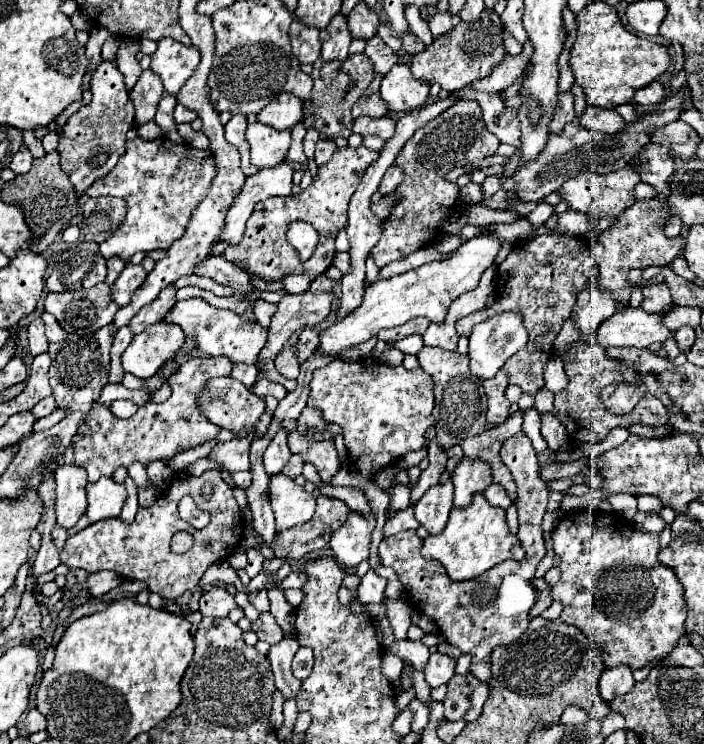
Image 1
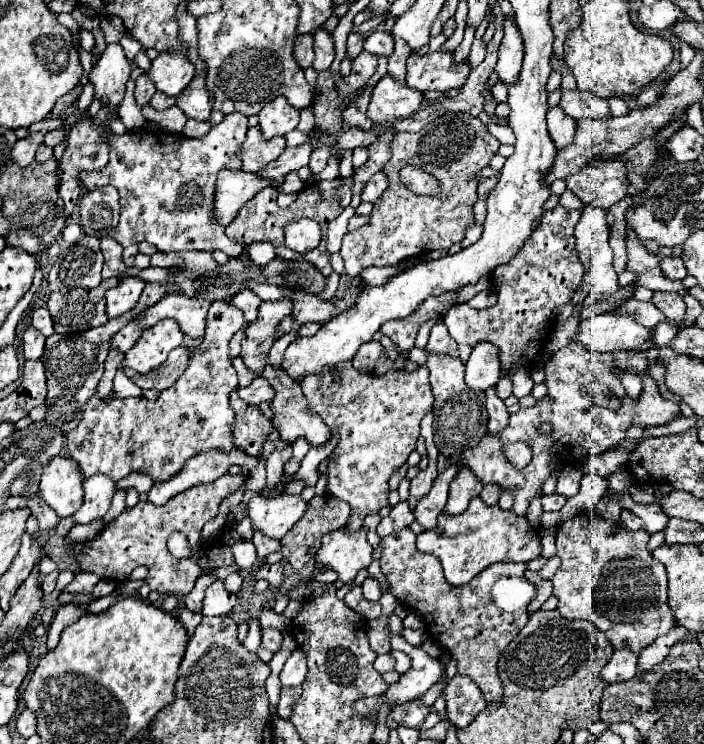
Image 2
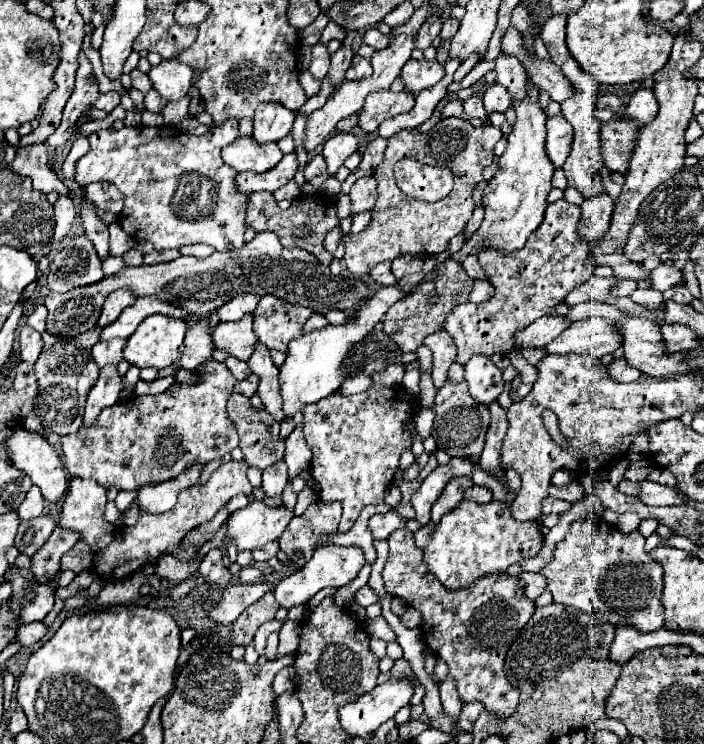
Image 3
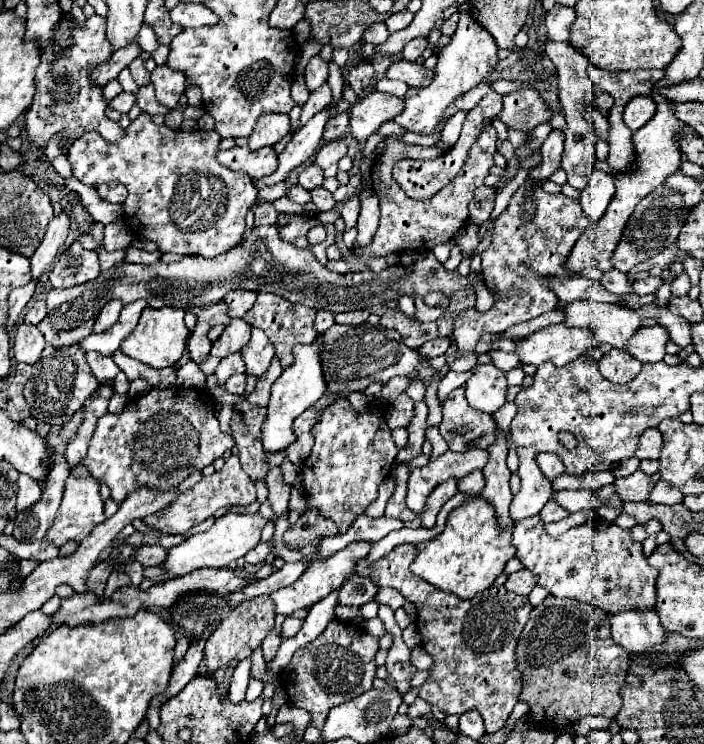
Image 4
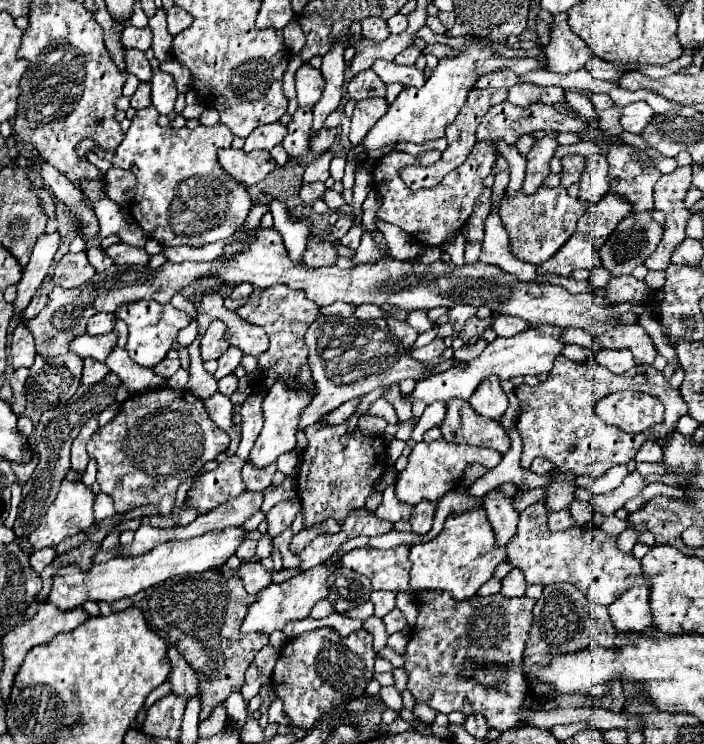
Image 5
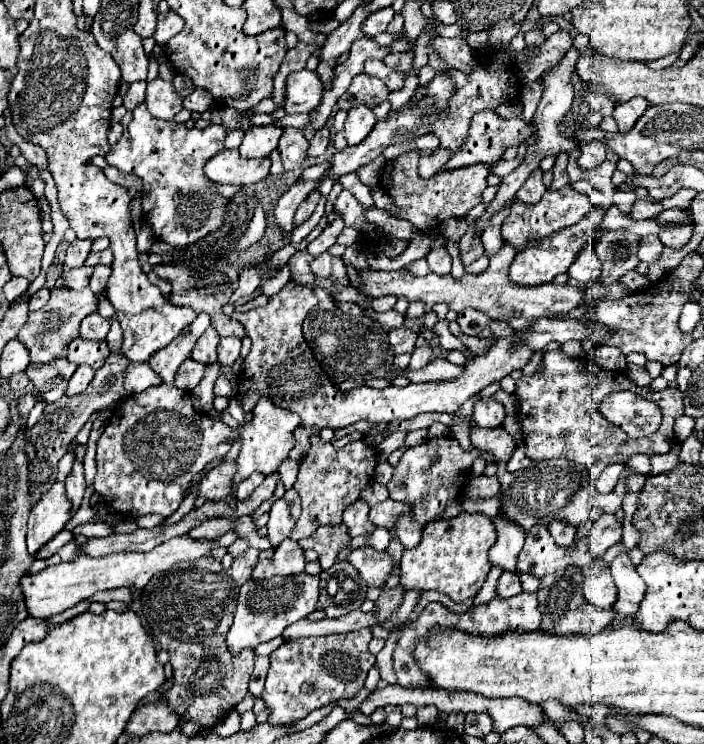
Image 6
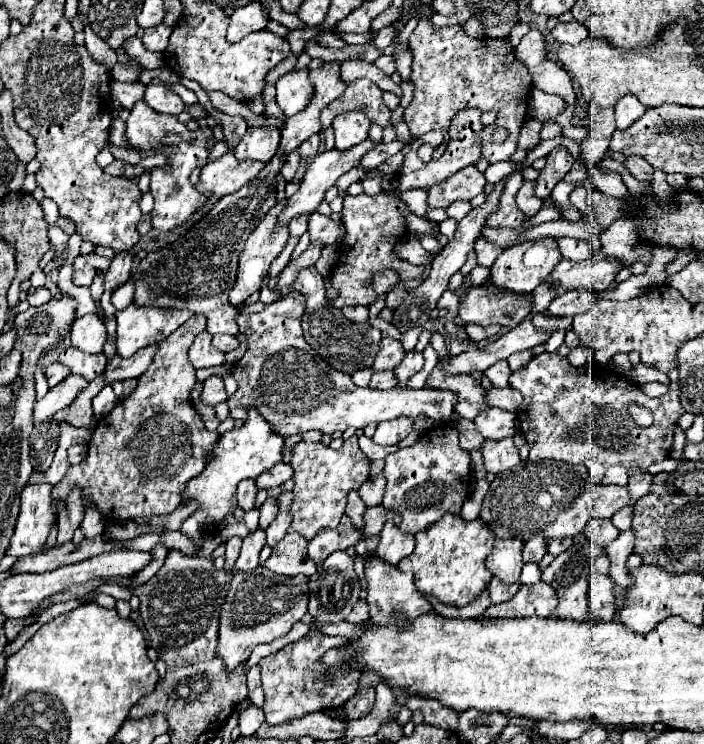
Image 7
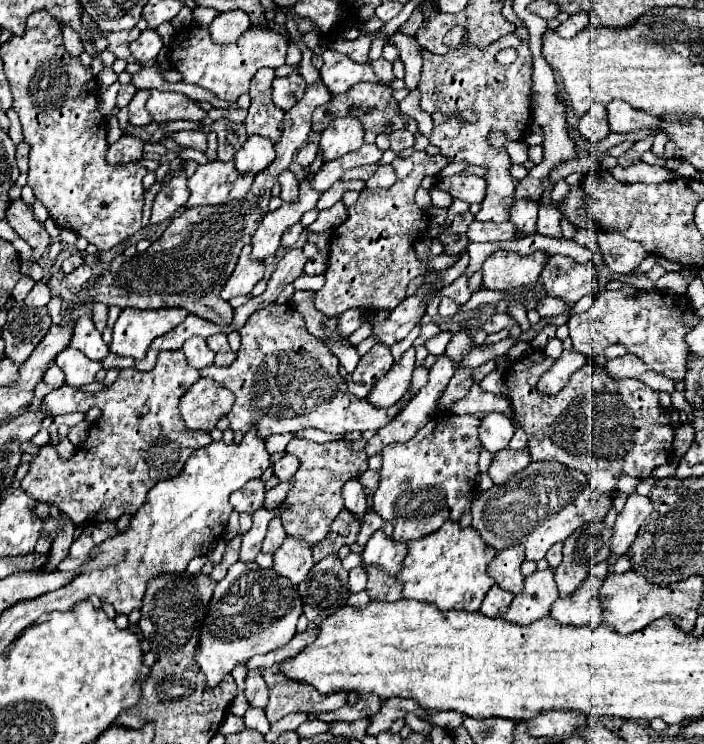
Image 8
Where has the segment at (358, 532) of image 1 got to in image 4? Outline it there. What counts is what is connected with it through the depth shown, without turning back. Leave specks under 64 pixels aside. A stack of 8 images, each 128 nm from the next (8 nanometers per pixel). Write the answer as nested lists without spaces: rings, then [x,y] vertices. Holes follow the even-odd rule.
[[[352,542],[344,550],[338,550],[336,554],[332,554],[326,560],[314,560],[310,564],[310,568],[294,584],[290,584],[286,588],[280,588],[280,590],[276,590],[276,592],[270,594],[270,598],[274,602],[274,612],[282,614],[282,616],[290,616],[290,614],[294,614],[300,608],[310,608],[318,600],[322,600],[324,596],[328,596],[328,592],[338,590],[342,586],[344,578],[348,574],[352,574],[354,562],[360,560],[362,556],[368,556],[368,552],[370,552],[370,542]]]

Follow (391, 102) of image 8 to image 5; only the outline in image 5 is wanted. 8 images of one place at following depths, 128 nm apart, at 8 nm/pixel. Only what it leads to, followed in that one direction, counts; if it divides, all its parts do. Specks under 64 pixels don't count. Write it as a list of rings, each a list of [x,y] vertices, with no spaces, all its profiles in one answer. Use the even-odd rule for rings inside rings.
[[[364,70],[358,76],[354,76],[346,88],[348,98],[350,100],[364,100],[364,98],[384,98],[386,96],[386,84],[372,72],[372,70]]]

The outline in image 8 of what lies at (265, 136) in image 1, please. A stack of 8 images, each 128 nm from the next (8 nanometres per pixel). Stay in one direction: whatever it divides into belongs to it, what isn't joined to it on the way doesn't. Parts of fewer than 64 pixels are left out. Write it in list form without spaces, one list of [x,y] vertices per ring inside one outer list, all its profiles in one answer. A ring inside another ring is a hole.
[[[208,162],[196,168],[196,172],[188,178],[188,188],[190,188],[190,198],[186,202],[186,208],[190,204],[198,204],[198,206],[218,206],[218,204],[226,204],[232,200],[244,200],[244,196],[250,192],[254,174],[238,174],[234,168],[234,162]]]

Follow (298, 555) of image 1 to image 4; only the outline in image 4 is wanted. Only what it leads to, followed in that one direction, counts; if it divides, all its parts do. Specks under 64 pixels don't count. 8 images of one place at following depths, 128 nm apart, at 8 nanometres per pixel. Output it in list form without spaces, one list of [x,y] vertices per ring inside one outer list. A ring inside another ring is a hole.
[[[306,510],[300,516],[300,520],[294,524],[294,528],[286,530],[284,542],[288,544],[288,548],[302,550],[314,540],[320,540],[322,536],[334,536],[334,534],[338,534],[338,528],[332,520],[318,516],[314,510]]]

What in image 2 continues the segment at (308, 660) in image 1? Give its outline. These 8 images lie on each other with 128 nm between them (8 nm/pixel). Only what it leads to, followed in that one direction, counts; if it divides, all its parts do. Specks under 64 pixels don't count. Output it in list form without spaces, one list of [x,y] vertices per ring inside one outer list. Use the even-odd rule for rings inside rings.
[[[298,648],[292,652],[292,656],[286,660],[282,672],[280,672],[280,682],[282,686],[300,686],[306,678],[306,658],[304,652]]]

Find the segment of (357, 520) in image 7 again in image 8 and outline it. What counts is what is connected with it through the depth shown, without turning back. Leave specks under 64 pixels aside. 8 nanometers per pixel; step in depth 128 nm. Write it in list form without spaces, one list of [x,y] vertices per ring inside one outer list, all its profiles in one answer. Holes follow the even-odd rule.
[[[348,480],[342,488],[342,496],[344,496],[344,506],[346,510],[350,510],[356,516],[364,516],[366,514],[366,488],[362,486],[360,480]]]

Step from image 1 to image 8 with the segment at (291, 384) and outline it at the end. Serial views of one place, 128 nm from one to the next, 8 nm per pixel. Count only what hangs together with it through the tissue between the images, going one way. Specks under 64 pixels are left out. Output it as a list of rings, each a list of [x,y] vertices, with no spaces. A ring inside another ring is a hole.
[[[200,336],[186,340],[184,346],[182,346],[182,352],[186,354],[188,364],[196,370],[202,370],[202,368],[214,364],[214,352],[206,346],[206,340],[200,338]]]

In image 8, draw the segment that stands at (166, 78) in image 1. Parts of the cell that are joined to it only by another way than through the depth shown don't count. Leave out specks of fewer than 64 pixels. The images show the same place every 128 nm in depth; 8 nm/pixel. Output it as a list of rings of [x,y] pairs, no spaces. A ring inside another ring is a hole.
[[[152,90],[146,108],[152,116],[152,124],[168,124],[172,120],[192,120],[200,122],[204,118],[204,110],[196,100],[190,100],[184,94],[176,92],[160,92]]]

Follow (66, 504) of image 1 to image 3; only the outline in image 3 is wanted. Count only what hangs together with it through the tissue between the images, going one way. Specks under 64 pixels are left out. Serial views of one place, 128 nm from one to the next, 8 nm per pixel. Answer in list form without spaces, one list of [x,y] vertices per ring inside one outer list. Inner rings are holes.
[[[16,428],[8,438],[4,438],[2,444],[8,450],[8,458],[10,458],[12,466],[22,470],[24,474],[28,474],[30,480],[42,490],[42,496],[48,502],[58,502],[64,496],[64,492],[68,490],[68,476],[66,476],[66,470],[62,468],[62,460],[58,456],[58,452],[50,446],[50,442],[46,438],[42,438],[36,432],[26,430],[26,428]]]

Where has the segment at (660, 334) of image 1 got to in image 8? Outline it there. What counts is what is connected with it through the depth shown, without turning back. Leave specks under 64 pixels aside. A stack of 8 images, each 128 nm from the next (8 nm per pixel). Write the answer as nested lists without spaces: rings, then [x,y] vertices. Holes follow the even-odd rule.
[[[268,304],[266,308],[262,308],[262,310],[256,310],[250,318],[248,318],[248,322],[240,328],[240,338],[242,338],[242,344],[240,344],[240,350],[238,350],[238,356],[236,356],[236,360],[230,364],[230,366],[226,366],[226,368],[218,368],[218,366],[208,366],[208,368],[204,368],[200,374],[202,376],[208,376],[208,378],[212,378],[216,384],[220,384],[222,388],[228,388],[234,396],[236,396],[236,402],[234,402],[234,406],[232,406],[232,410],[230,410],[230,414],[228,414],[228,420],[230,420],[230,428],[232,428],[232,432],[242,432],[242,434],[246,434],[248,430],[252,430],[252,428],[256,428],[256,434],[260,436],[260,438],[268,438],[268,436],[272,436],[272,434],[286,434],[286,432],[298,432],[298,430],[302,430],[302,428],[318,428],[318,430],[322,430],[322,432],[330,432],[330,434],[344,434],[344,432],[354,432],[354,430],[358,430],[358,432],[364,432],[364,430],[380,430],[384,424],[388,424],[388,418],[386,418],[386,410],[384,408],[374,408],[368,400],[364,400],[364,398],[356,398],[356,396],[352,396],[352,394],[348,394],[348,388],[346,388],[346,382],[340,378],[340,374],[338,374],[338,366],[340,366],[340,362],[338,362],[338,358],[322,344],[322,340],[316,340],[316,336],[312,336],[310,332],[306,332],[306,326],[304,326],[304,318],[296,312],[296,308],[292,306],[292,304]]]

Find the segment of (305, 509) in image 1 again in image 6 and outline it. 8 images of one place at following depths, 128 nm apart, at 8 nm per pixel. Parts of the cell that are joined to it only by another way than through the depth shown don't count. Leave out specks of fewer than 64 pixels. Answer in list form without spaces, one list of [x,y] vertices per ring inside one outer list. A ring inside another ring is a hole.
[[[178,536],[156,546],[152,552],[120,552],[120,554],[100,556],[100,558],[80,556],[72,562],[48,566],[38,574],[24,576],[20,580],[20,588],[24,592],[24,604],[28,608],[28,616],[48,618],[52,614],[60,614],[66,608],[72,608],[74,604],[90,598],[98,590],[110,590],[110,588],[120,588],[120,586],[144,588],[156,572],[168,570],[174,562],[196,560],[202,556],[212,556],[216,560],[222,560],[224,554],[226,554],[226,548],[210,548],[208,540],[194,540],[190,536]]]

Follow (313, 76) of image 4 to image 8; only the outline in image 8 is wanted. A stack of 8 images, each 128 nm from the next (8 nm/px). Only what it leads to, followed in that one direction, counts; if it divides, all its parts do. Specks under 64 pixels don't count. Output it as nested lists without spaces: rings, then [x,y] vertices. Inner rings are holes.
[[[292,72],[290,76],[284,76],[284,78],[274,78],[272,100],[278,108],[286,112],[300,100],[300,96],[304,96],[304,88],[306,88],[306,82],[298,72]]]

